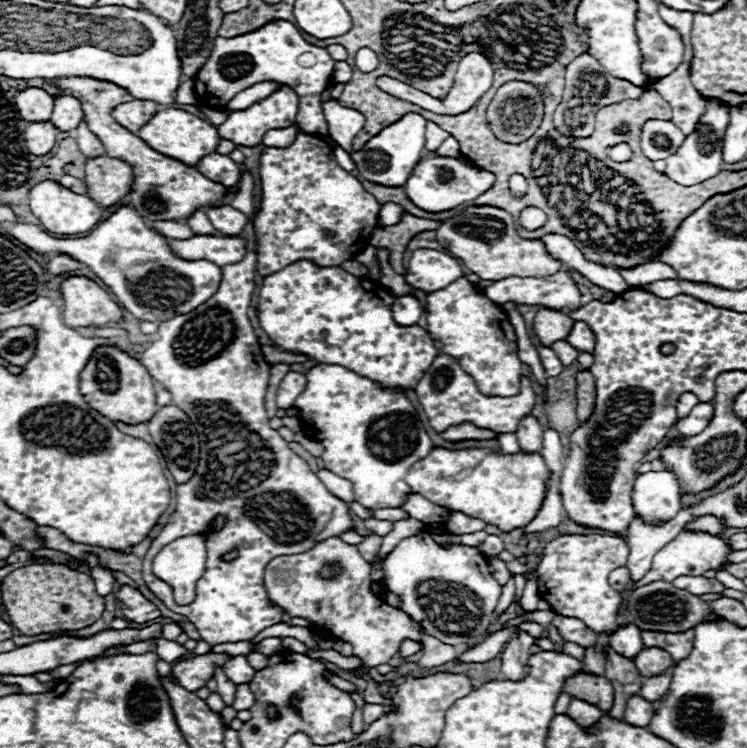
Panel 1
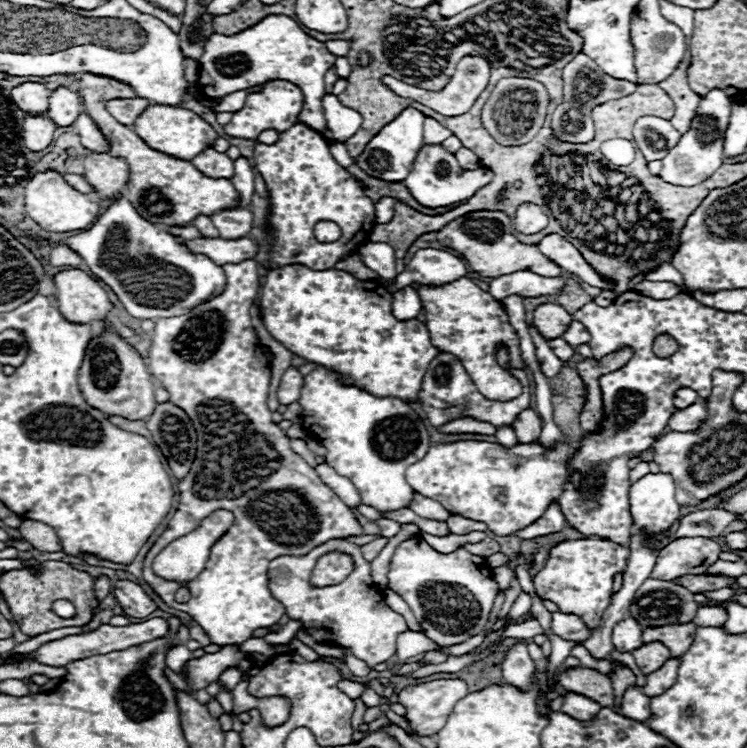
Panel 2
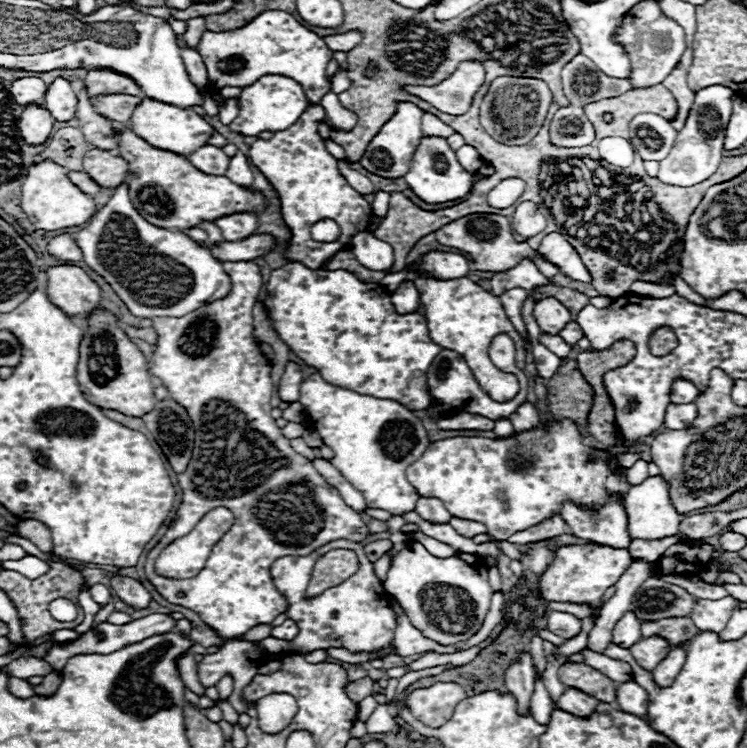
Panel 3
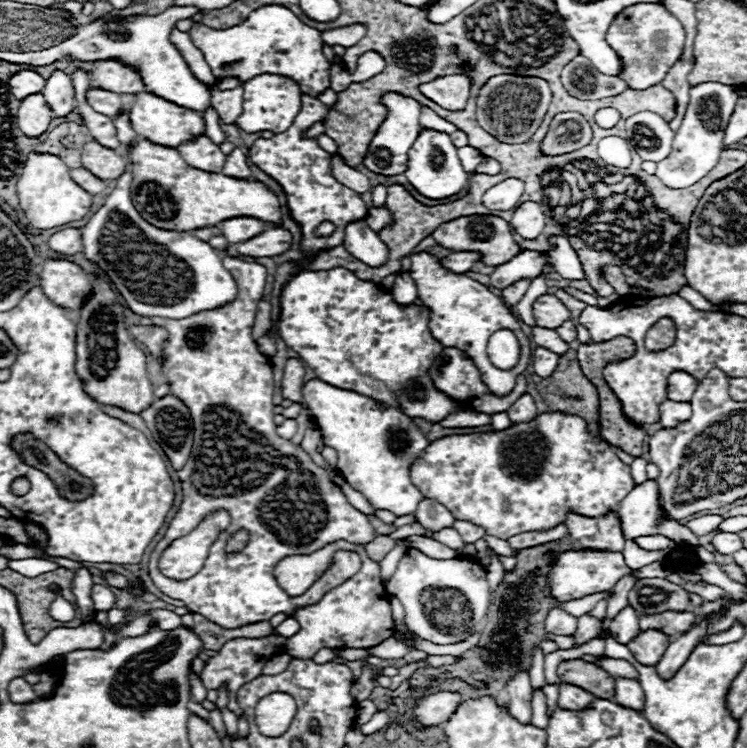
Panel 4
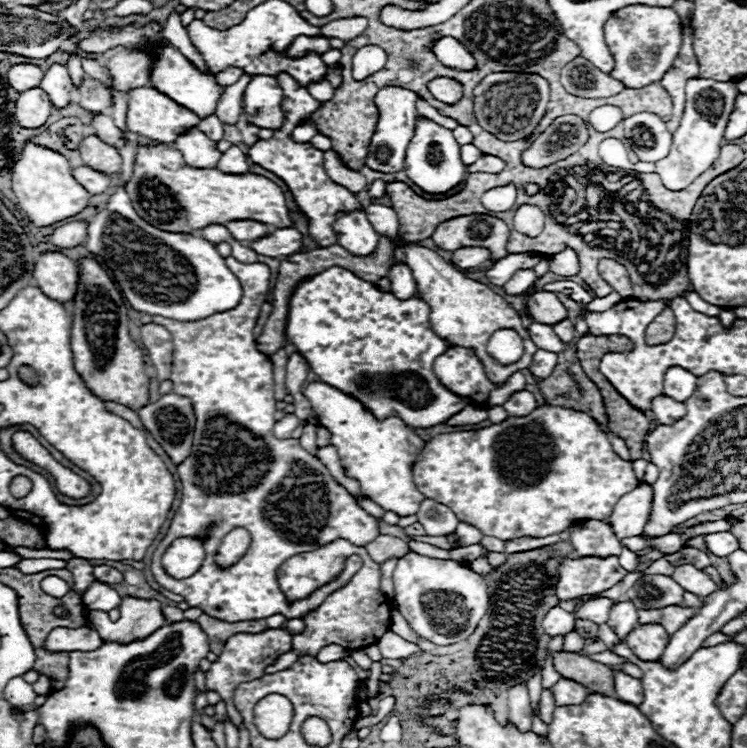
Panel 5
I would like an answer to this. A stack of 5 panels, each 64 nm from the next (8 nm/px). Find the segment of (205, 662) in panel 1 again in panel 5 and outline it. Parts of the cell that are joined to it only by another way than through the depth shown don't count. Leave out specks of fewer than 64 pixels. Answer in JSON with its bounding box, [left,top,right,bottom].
[206,628,292,724]

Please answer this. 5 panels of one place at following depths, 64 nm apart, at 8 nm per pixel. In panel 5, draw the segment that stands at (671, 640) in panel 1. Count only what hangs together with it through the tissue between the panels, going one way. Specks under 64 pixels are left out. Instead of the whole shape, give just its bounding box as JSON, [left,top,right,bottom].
[638,606,696,636]

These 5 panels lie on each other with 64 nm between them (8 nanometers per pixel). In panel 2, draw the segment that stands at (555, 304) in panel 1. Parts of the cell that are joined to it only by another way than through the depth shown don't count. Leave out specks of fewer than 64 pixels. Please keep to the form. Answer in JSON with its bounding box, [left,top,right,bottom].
[488,272,566,300]

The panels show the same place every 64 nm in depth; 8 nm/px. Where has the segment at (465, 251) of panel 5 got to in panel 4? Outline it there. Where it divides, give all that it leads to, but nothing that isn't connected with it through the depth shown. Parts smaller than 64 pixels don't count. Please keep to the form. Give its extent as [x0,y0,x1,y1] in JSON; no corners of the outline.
[440,252,480,274]

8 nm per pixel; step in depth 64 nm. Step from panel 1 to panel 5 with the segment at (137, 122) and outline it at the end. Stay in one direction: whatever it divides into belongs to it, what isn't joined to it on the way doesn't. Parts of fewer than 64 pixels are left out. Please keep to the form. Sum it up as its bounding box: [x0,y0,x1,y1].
[78,80,112,114]

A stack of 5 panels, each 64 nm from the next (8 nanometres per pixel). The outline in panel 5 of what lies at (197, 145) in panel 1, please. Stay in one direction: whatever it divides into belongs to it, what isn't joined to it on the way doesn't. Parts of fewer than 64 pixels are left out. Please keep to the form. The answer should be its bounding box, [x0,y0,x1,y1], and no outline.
[126,86,200,144]

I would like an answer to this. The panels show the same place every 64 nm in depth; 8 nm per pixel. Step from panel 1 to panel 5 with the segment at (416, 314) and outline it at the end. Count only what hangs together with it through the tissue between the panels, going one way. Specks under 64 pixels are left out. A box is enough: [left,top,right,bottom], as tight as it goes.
[388,262,416,300]

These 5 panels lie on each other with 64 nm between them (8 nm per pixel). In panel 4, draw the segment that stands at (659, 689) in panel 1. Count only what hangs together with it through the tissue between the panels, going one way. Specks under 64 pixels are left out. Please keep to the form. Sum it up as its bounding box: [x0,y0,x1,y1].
[656,624,706,680]

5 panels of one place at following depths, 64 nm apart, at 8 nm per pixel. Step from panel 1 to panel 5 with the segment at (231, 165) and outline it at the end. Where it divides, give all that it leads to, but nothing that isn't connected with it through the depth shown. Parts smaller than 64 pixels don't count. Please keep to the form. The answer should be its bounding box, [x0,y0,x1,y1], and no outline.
[172,128,222,168]

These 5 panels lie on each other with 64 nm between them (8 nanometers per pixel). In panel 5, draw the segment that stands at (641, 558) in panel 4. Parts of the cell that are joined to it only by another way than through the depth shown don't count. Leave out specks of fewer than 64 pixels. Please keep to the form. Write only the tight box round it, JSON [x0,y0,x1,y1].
[618,546,640,572]

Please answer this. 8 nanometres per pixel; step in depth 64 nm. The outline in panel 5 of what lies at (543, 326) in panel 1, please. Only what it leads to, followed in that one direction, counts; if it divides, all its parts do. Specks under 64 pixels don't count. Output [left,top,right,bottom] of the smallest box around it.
[528,292,568,326]

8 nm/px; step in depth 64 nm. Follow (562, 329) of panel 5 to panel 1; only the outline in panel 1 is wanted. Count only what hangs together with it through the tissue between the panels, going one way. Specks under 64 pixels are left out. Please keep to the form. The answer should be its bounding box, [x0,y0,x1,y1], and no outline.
[566,322,596,354]

